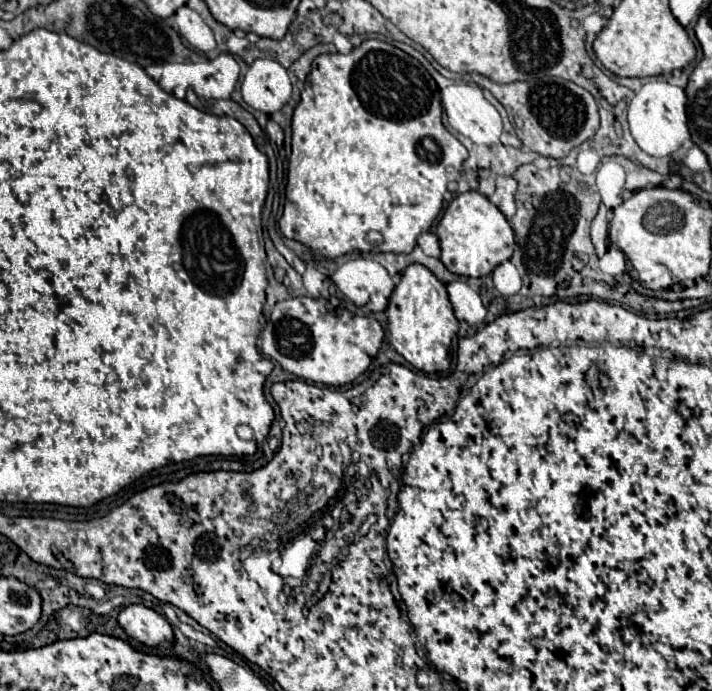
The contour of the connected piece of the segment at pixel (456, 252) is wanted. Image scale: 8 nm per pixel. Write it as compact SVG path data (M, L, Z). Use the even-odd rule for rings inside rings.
M475 190L459 194L449 204L441 222L437 224L437 236L441 244L441 262L457 276L487 276L495 266L509 260L515 248L513 230L505 216L489 202L487 196Z

